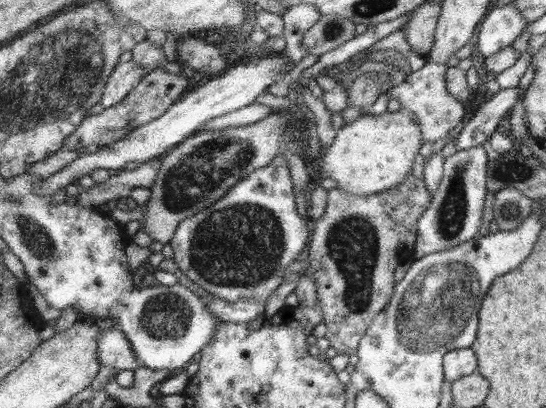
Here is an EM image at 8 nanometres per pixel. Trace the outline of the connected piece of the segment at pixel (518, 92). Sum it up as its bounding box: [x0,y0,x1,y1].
[454,86,525,151]

